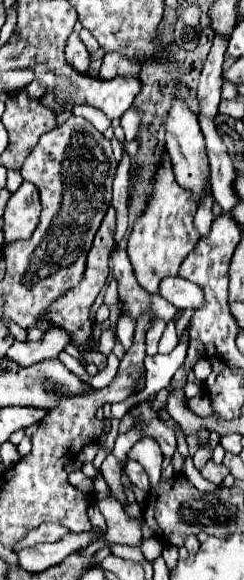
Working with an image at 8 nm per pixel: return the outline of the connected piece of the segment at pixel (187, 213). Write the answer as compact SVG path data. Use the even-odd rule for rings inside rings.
M164 153L160 167L156 171L156 177L154 177L154 189L150 193L150 199L146 201L142 215L136 219L130 239L128 239L128 257L132 261L134 275L148 293L158 291L158 283L162 277L178 275L180 263L186 259L186 255L198 243L200 235L194 227L196 209L198 209L198 205L192 203L188 191L184 191L176 183L176 179L172 175L172 165L168 159L168 153Z

